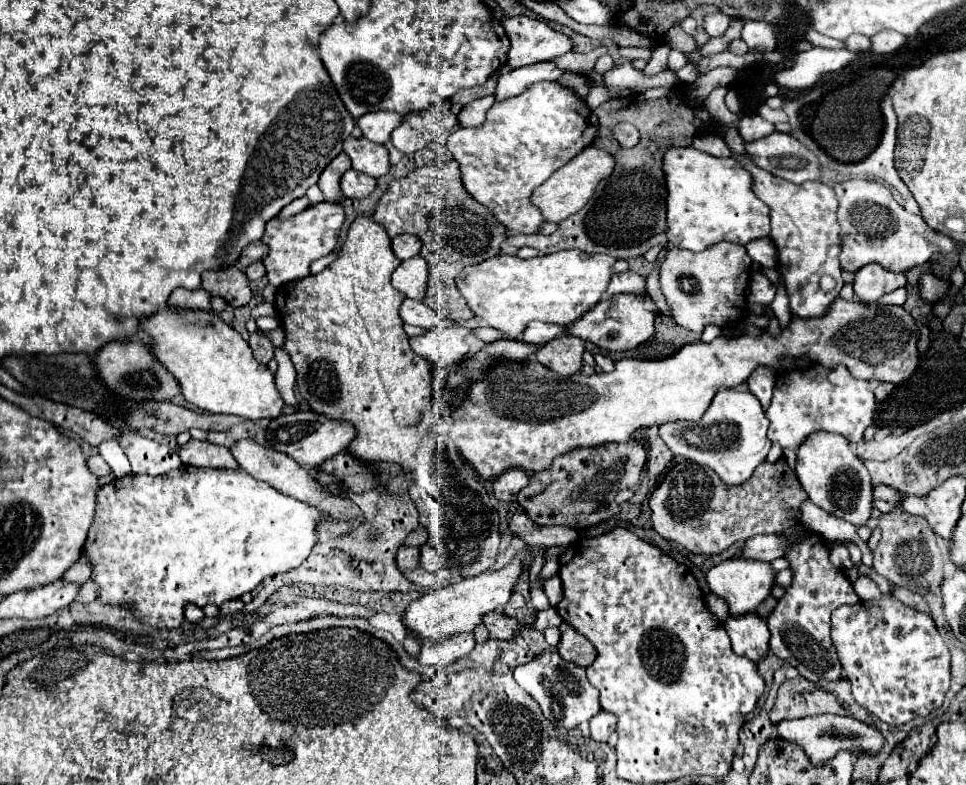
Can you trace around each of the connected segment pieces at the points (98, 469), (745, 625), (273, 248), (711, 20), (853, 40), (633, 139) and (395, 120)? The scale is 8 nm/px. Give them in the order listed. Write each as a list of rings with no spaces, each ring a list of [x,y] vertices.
[[[93,455],[87,459],[87,467],[95,477],[103,477],[107,473],[111,473],[111,467],[101,459],[101,455]]]
[[[743,613],[741,617],[727,617],[725,631],[731,637],[731,647],[737,655],[755,663],[763,661],[769,651],[769,627],[757,613]]]
[[[329,201],[311,205],[305,211],[297,213],[293,217],[287,217],[287,219],[281,219],[281,217],[269,219],[265,225],[263,239],[261,239],[269,247],[269,255],[263,259],[269,283],[279,287],[283,283],[307,277],[309,265],[315,259],[321,259],[333,251],[333,247],[337,243],[339,229],[343,225],[343,219],[345,219],[343,205],[329,203]]]
[[[713,13],[713,15],[705,17],[703,29],[709,37],[721,37],[727,31],[729,23],[731,23],[731,17],[727,17],[725,13]]]
[[[851,35],[847,41],[845,41],[845,49],[851,51],[851,53],[865,53],[869,49],[869,39],[863,37],[863,35]]]
[[[621,123],[621,125],[615,127],[615,137],[617,137],[617,141],[619,141],[623,147],[633,147],[633,145],[637,143],[637,139],[639,139],[639,133],[635,131],[633,125]]]
[[[373,111],[357,119],[357,125],[363,131],[363,137],[367,137],[373,143],[387,143],[393,129],[401,125],[401,119],[405,119],[399,113],[393,111]]]

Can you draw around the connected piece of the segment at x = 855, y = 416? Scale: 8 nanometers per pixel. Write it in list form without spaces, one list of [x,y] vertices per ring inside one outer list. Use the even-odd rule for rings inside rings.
[[[813,365],[813,369],[791,369],[777,377],[773,399],[765,415],[771,421],[769,439],[777,441],[783,449],[797,449],[813,431],[839,433],[847,441],[859,443],[863,439],[865,427],[873,423],[875,397],[869,381],[851,377],[843,365],[833,371],[821,365]]]

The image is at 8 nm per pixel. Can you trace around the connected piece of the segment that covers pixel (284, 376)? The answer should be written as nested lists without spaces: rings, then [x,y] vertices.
[[[279,347],[275,349],[275,359],[279,361],[279,369],[275,373],[275,385],[277,385],[277,391],[281,393],[281,399],[295,407],[297,401],[295,401],[295,395],[293,395],[293,387],[295,387],[295,367],[291,365],[287,353]]]

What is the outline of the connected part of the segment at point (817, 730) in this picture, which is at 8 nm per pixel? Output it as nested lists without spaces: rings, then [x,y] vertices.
[[[819,715],[819,717],[805,717],[805,719],[791,719],[791,721],[781,721],[777,725],[779,737],[799,741],[801,747],[807,751],[811,761],[815,765],[825,763],[827,759],[835,757],[839,749],[853,749],[855,745],[867,753],[877,753],[883,747],[883,735],[865,725],[863,721],[857,721],[853,717],[839,717],[839,715]]]

